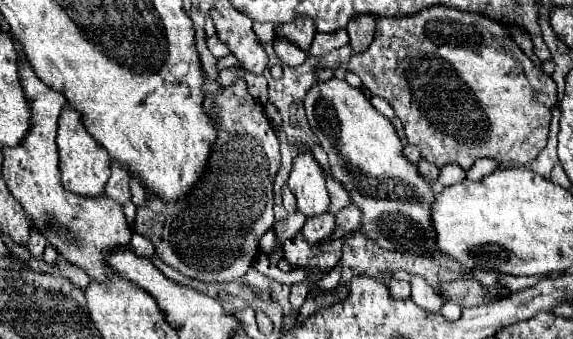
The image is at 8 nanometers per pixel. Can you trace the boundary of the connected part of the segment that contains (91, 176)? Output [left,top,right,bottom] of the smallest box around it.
[57,107,111,197]

